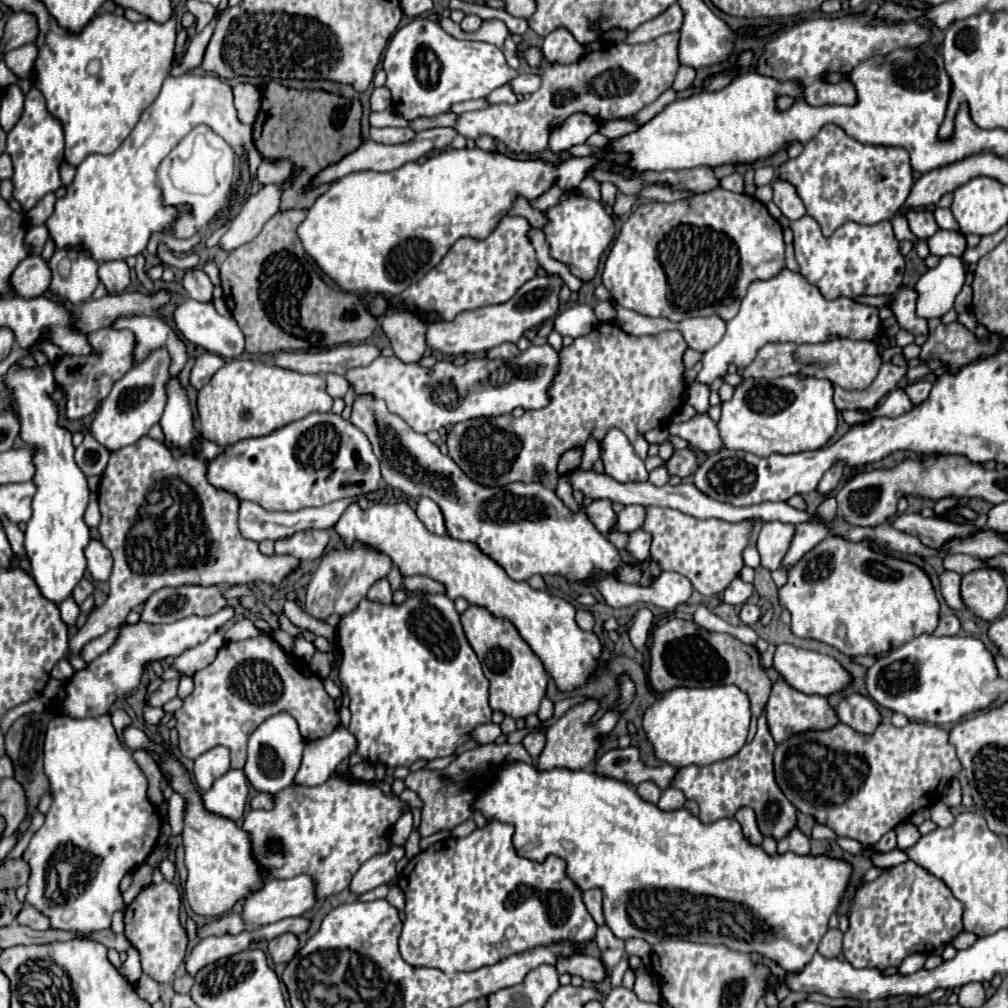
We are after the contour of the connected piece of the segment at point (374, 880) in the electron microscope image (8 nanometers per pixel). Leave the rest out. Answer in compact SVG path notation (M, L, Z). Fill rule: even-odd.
M390 847L388 853L382 853L382 857L372 857L366 861L358 873L352 877L348 891L354 895L362 895L366 891L376 889L384 883L396 883L396 863L404 857L404 847Z

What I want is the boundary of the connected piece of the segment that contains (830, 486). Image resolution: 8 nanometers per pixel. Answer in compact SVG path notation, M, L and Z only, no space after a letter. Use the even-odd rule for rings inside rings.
M834 465L834 469L830 469L830 471L820 479L820 483L818 483L816 491L818 491L822 497L832 495L832 493L836 491L836 487L838 487L840 479L842 479L842 473L844 473L842 465Z

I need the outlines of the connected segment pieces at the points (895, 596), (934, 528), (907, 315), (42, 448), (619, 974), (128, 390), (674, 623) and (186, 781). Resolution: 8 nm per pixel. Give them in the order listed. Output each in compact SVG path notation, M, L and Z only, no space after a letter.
M830 535L790 569L780 603L792 613L794 635L826 643L844 655L884 655L920 633L934 633L940 611L934 587L920 567Z
M906 513L906 515L894 517L892 519L892 527L902 531L902 533L918 537L924 545L930 545L934 549L938 545L942 545L944 541L948 541L950 537L966 537L966 533L974 533L974 529L976 529L972 525L948 523L948 521L940 519L940 517L926 519L926 517L916 515L916 513L914 515Z
M900 285L892 295L890 295L890 309L900 325L900 329L910 331L912 335L928 335L928 321L924 317L916 315L916 299L918 293L914 287Z
M14 363L2 377L4 387L10 395L10 405L20 423L18 437L34 451L32 463L36 467L34 485L38 487L32 499L32 517L26 523L26 553L32 565L32 577L40 587L42 595L54 603L64 601L72 595L78 581L84 577L86 557L84 549L90 543L90 529L84 523L84 511L88 507L88 485L86 475L74 461L72 433L64 429L58 419L60 411L50 391L56 391L54 365L22 367Z
M624 956L618 965L611 971L611 986L612 988L622 985L624 973L628 970L628 956Z
M158 349L158 353L150 353L150 357L146 357L146 361L142 361L142 365L134 365L120 381L114 383L110 395L96 409L94 421L90 425L90 435L100 445L104 445L108 451L122 449L126 445L136 443L140 437L144 437L150 431L150 427L156 425L162 417L162 409L166 405L166 391L162 389L162 385L166 385L166 369L168 367L170 367L170 357L166 357L166 349Z
M672 619L654 629L654 641L650 647L650 683L658 693L674 687L716 687L736 685L750 699L752 721L748 737L754 737L756 719L762 715L772 691L772 681L760 667L760 655L754 645L746 645L732 635L710 633L692 621Z
M128 725L124 729L124 747L130 751L146 751L146 753L158 753L162 759L160 773L164 781L172 787L174 793L178 793L184 799L184 829L182 829L182 841L186 851L186 899L194 913L202 917L218 917L226 913L226 909L232 909L232 905L246 897L246 893L260 889L264 885L260 877L260 869L256 861L250 857L250 837L242 833L240 827L236 827L234 821L214 815L206 811L202 803L202 793L194 785L188 769L180 763L180 759L174 753L168 753L160 743L154 743L142 729Z

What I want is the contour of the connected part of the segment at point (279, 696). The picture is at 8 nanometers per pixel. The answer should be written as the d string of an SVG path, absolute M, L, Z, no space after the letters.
M264 633L224 645L216 659L206 669L194 673L192 679L194 691L174 713L180 733L180 753L190 759L216 745L224 745L230 749L232 767L242 769L250 733L268 717L282 711L296 719L306 741L330 735L340 725L336 703L324 691L320 677Z

